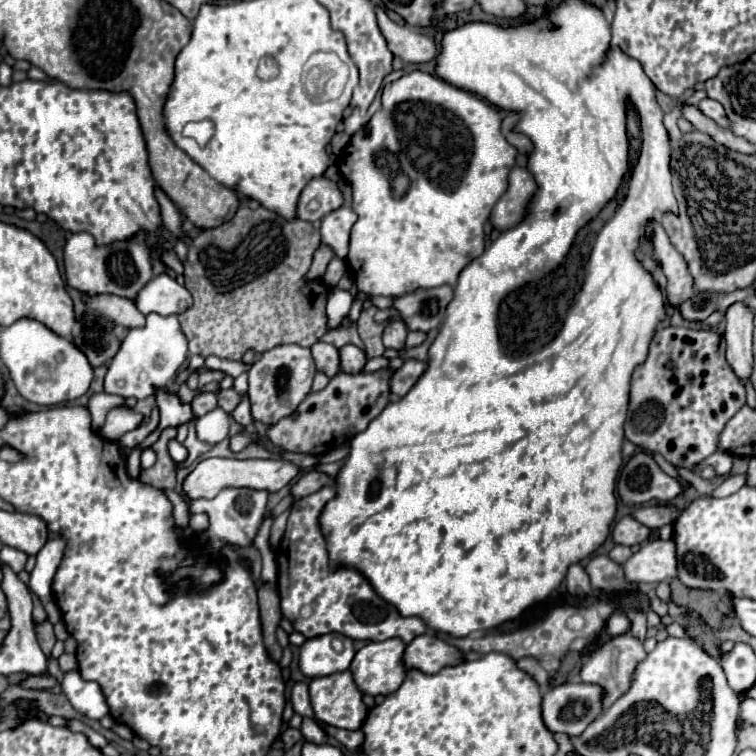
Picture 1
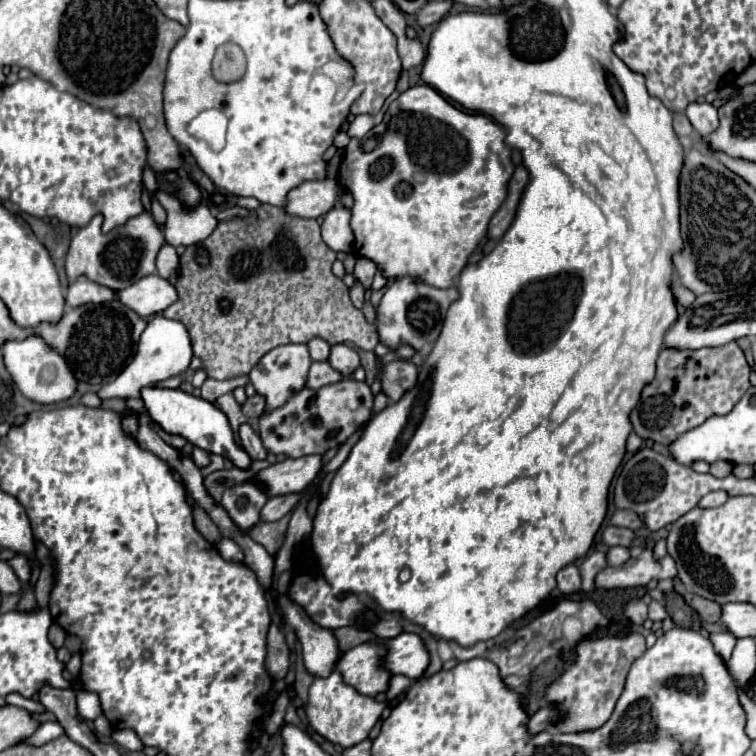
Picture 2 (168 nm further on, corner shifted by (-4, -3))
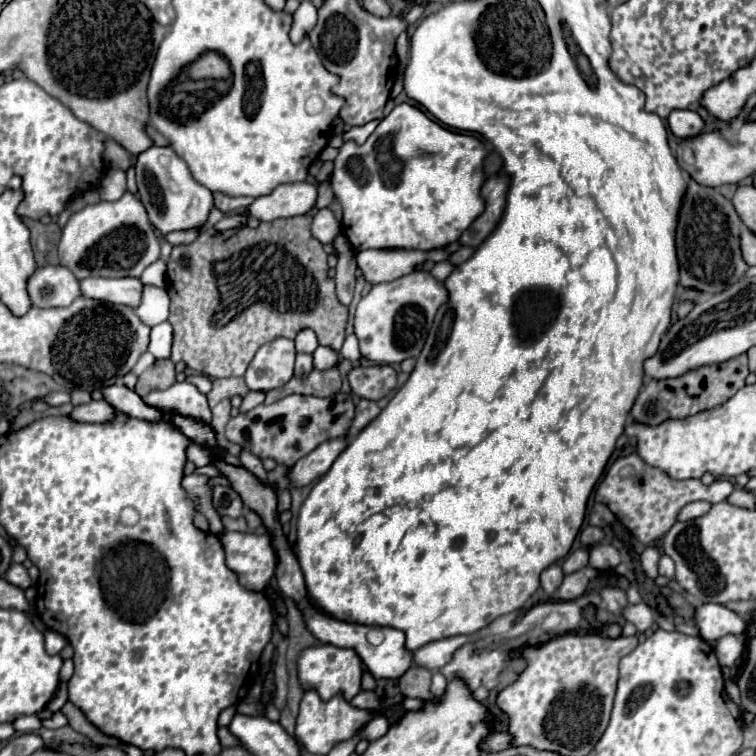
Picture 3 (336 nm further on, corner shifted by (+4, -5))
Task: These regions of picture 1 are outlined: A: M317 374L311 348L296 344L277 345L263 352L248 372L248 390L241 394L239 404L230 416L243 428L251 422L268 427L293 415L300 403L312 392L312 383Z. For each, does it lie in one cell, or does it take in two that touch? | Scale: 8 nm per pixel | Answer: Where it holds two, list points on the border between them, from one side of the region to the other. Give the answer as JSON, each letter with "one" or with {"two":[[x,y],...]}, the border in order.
{"A":{"two":[[245,394],[248,396],[250,415],[254,421]]}}

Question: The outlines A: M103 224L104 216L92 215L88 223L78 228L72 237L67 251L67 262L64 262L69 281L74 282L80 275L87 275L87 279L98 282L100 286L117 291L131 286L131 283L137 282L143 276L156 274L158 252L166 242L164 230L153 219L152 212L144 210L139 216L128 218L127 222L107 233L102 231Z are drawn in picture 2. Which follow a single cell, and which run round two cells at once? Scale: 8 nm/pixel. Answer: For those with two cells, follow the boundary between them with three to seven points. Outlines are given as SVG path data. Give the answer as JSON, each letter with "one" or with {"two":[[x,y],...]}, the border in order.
{"A":"one"}

